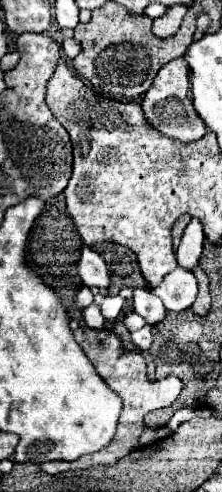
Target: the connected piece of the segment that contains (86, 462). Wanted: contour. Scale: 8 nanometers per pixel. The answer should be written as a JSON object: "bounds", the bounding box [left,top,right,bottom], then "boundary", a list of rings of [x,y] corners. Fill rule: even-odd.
{"bounds":[42,326,182,474],"boundary":[[[82,326],[82,328],[74,330],[74,338],[82,346],[82,350],[90,358],[90,362],[96,366],[96,370],[104,378],[104,382],[122,398],[124,408],[122,408],[122,414],[120,414],[116,436],[108,446],[104,446],[102,450],[98,450],[94,454],[82,456],[82,458],[78,458],[74,462],[64,462],[64,460],[44,462],[42,470],[46,470],[48,474],[58,474],[58,472],[64,472],[64,470],[84,470],[84,468],[92,468],[96,464],[104,464],[104,466],[116,464],[120,458],[124,458],[126,454],[130,454],[132,450],[138,448],[138,440],[140,440],[140,434],[144,430],[144,416],[148,412],[152,412],[152,410],[170,406],[178,398],[178,394],[182,390],[182,382],[178,382],[178,378],[174,378],[174,376],[168,376],[164,380],[148,382],[146,362],[144,362],[142,354],[124,350],[122,340],[116,334],[108,332],[108,330],[92,330],[92,328]]]}

